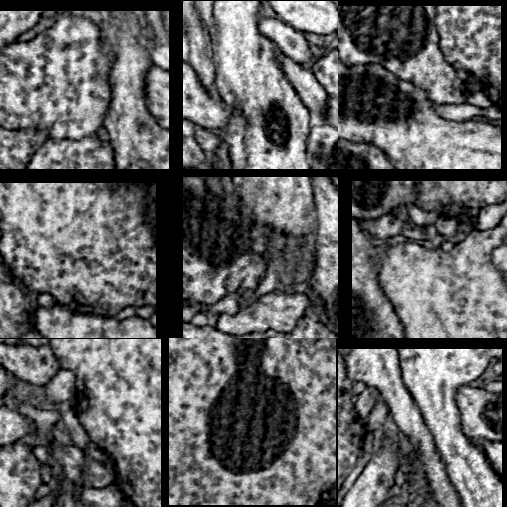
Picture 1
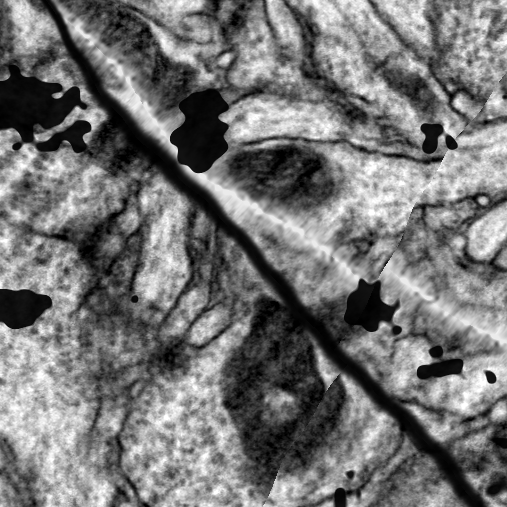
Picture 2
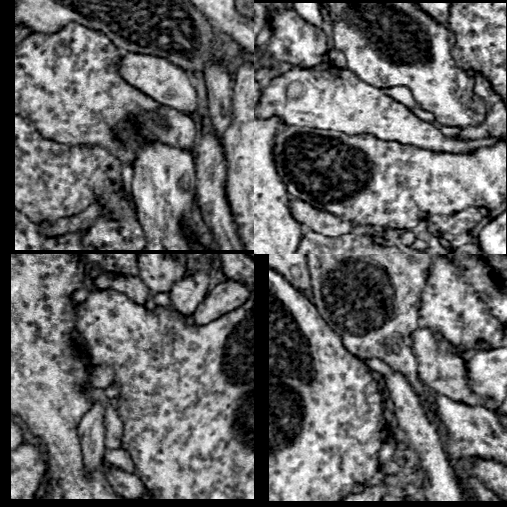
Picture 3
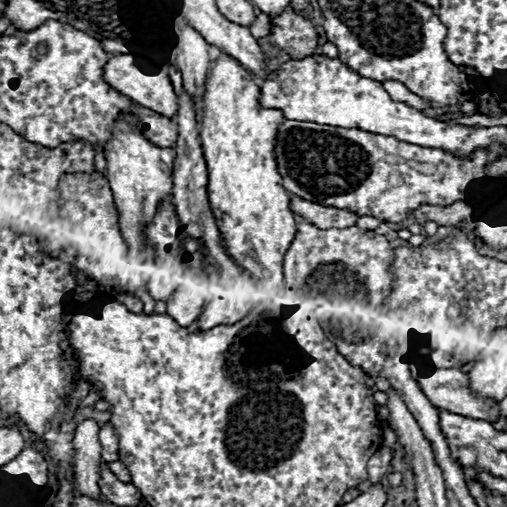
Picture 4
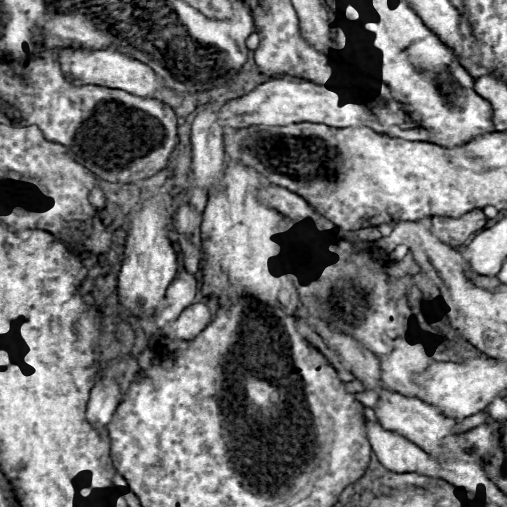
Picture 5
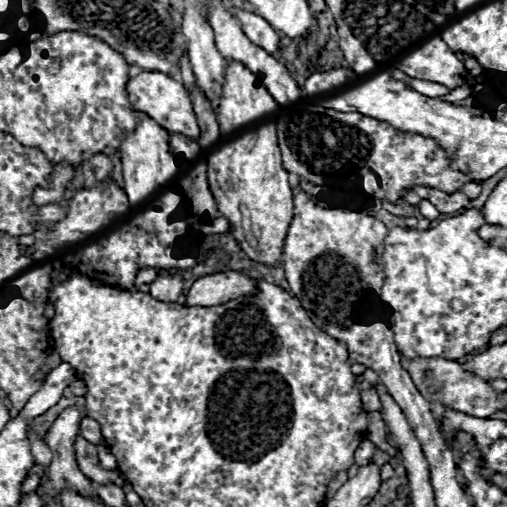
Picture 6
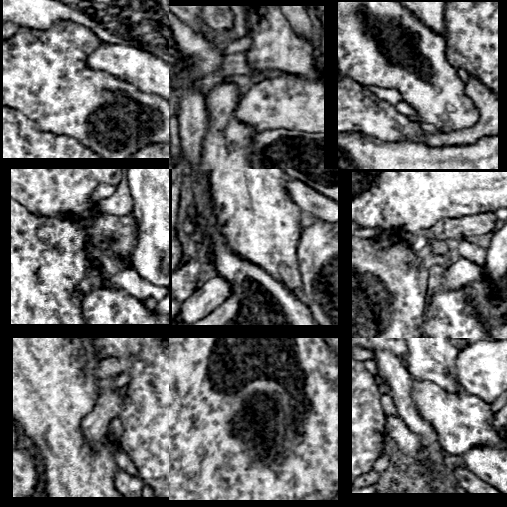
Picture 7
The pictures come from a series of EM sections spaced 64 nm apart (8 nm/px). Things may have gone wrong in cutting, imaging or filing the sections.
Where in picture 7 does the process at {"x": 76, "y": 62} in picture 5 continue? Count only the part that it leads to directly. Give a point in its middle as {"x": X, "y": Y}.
{"x": 153, "y": 76}

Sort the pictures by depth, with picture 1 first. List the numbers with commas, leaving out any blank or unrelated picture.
1, 6, 4, 3, 7, 2, 5

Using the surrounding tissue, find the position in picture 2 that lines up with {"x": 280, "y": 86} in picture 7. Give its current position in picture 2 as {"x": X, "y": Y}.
{"x": 269, "y": 98}

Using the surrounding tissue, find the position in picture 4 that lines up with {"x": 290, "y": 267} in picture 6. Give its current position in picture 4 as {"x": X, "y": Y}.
{"x": 290, "y": 281}

